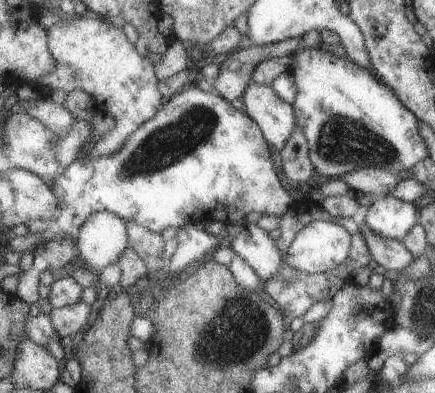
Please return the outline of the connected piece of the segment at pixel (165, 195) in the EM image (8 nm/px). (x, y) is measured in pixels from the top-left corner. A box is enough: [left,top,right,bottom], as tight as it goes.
[13,85,295,241]

